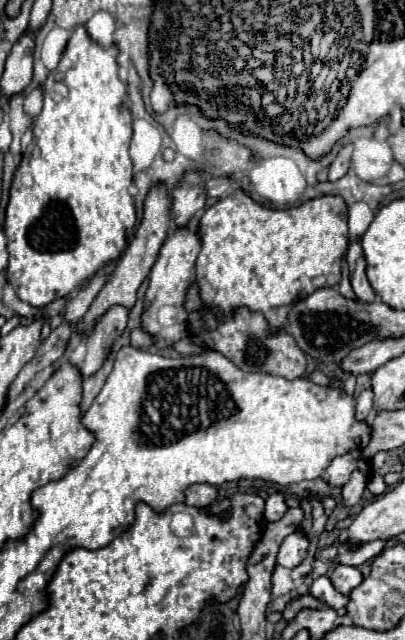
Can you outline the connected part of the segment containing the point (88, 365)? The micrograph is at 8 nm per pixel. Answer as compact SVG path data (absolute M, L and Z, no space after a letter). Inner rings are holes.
M115 305L103 317L97 319L93 333L85 337L87 357L85 357L85 363L81 367L83 379L95 375L101 369L101 365L103 365L105 357L109 355L113 343L125 331L127 317L129 317L129 311L125 307L121 307L121 305Z

